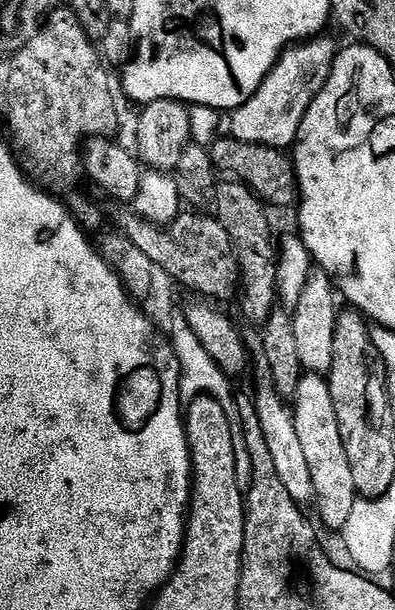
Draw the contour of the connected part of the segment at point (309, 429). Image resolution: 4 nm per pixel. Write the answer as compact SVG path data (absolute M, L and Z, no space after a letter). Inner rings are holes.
M304 373L295 383L294 429L298 429L298 442L302 444L306 461L310 464L310 477L314 481L316 494L314 508L326 526L342 529L350 518L358 496L350 460L346 457L346 445L342 445L342 429L338 429L338 413L334 413L328 380L320 373Z

